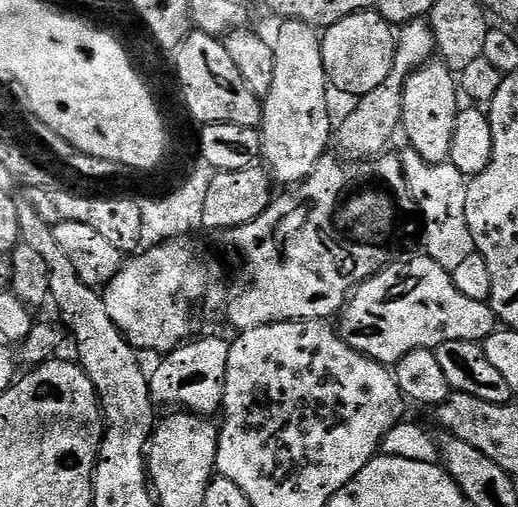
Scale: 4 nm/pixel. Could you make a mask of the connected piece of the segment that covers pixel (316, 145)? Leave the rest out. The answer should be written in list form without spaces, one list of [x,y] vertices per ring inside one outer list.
[[[285,19],[282,22],[282,26],[279,28],[276,34],[276,40],[273,41],[273,48],[275,50],[274,58],[274,79],[273,85],[270,86],[270,91],[266,97],[263,97],[263,118],[261,120],[261,157],[265,162],[265,165],[269,168],[272,173],[273,179],[278,183],[278,181],[284,183],[284,186],[295,186],[299,183],[303,183],[314,170],[314,166],[317,165],[323,155],[327,153],[327,148],[329,142],[332,142],[332,137],[334,134],[334,122],[332,126],[332,116],[330,114],[330,108],[328,106],[328,92],[330,93],[330,85],[328,83],[328,78],[325,74],[325,66],[322,62],[321,54],[321,37],[319,31],[302,20],[296,19]]]

